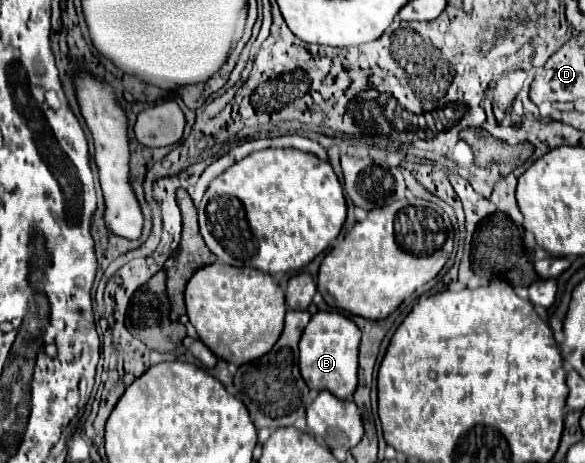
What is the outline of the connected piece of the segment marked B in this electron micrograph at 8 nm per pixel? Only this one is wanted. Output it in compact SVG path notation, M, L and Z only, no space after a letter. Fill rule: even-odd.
M317 312L303 330L299 342L299 370L311 390L329 390L341 400L353 396L357 388L357 354L361 330L339 312Z

